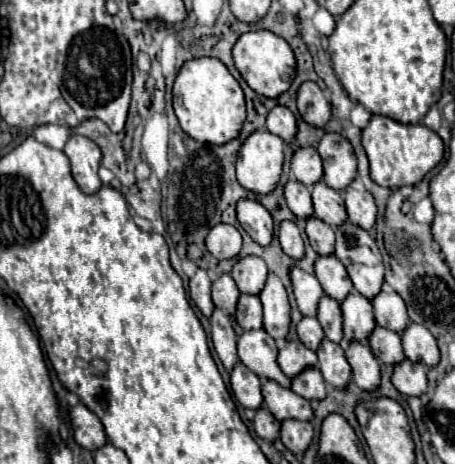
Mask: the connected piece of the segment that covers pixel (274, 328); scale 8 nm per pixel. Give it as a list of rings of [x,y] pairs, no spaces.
[[[269,274],[269,280],[259,298],[263,304],[263,328],[275,340],[285,340],[291,324],[291,306],[287,290],[281,284],[281,280]]]

